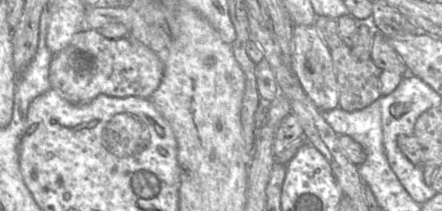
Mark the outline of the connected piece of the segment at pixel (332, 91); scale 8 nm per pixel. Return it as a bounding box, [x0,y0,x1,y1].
[289,25,339,111]

